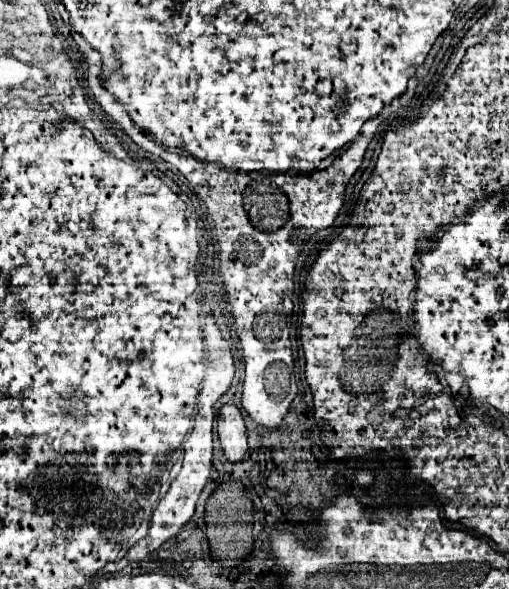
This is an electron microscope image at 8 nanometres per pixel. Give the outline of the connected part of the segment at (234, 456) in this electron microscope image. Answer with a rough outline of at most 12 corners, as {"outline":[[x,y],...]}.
{"outline":[[236,405],[220,409],[220,449],[230,463],[248,451],[246,425]]}

